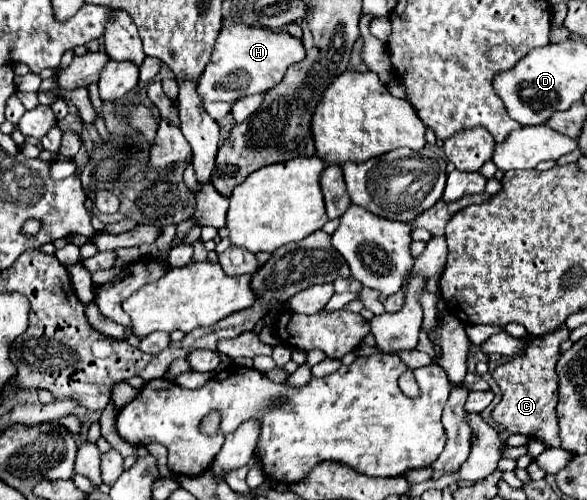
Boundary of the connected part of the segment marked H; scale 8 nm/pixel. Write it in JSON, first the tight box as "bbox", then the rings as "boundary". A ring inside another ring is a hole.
{"bbox":[198,23,304,121],"boundary":[[[242,23],[222,27],[210,63],[206,65],[202,77],[198,79],[198,93],[204,101],[208,115],[218,121],[230,113],[232,103],[242,97],[266,93],[270,87],[276,87],[286,69],[304,59],[302,39],[296,39],[282,31],[254,29]]]}

